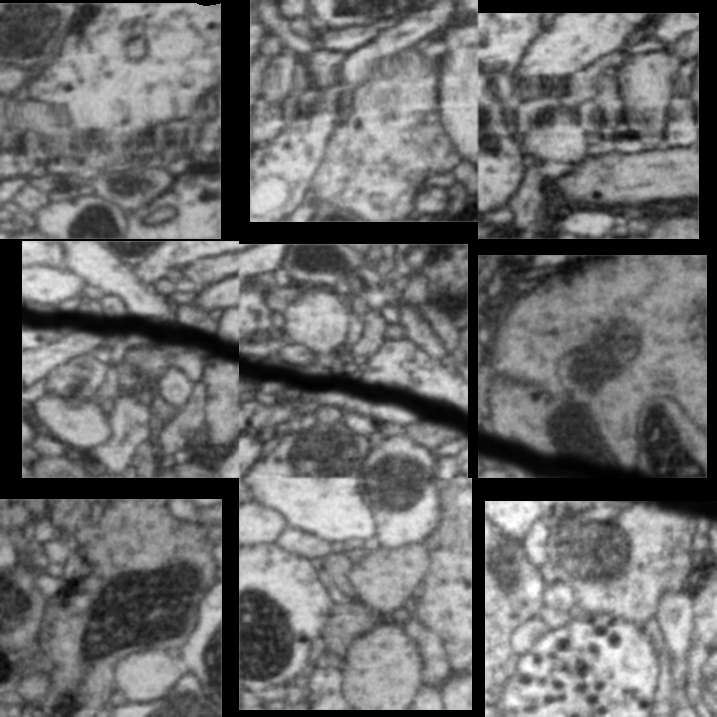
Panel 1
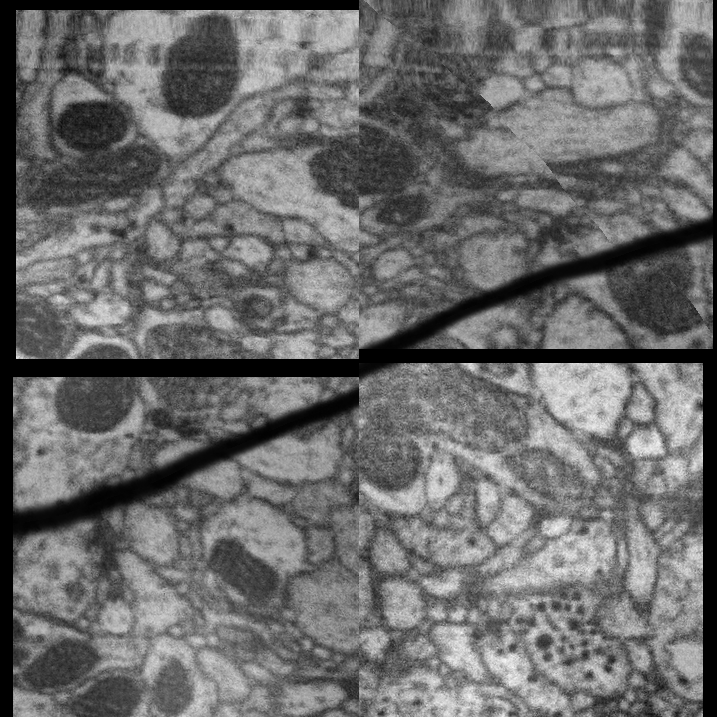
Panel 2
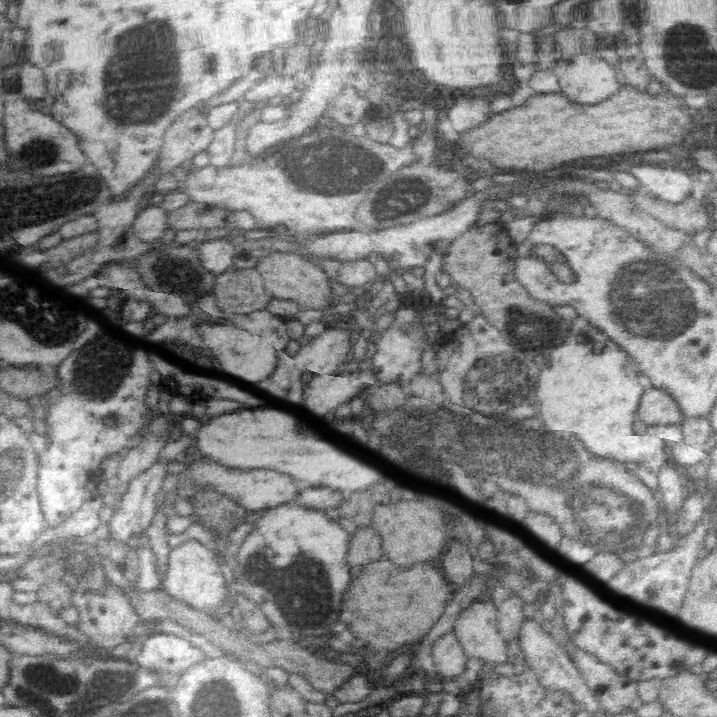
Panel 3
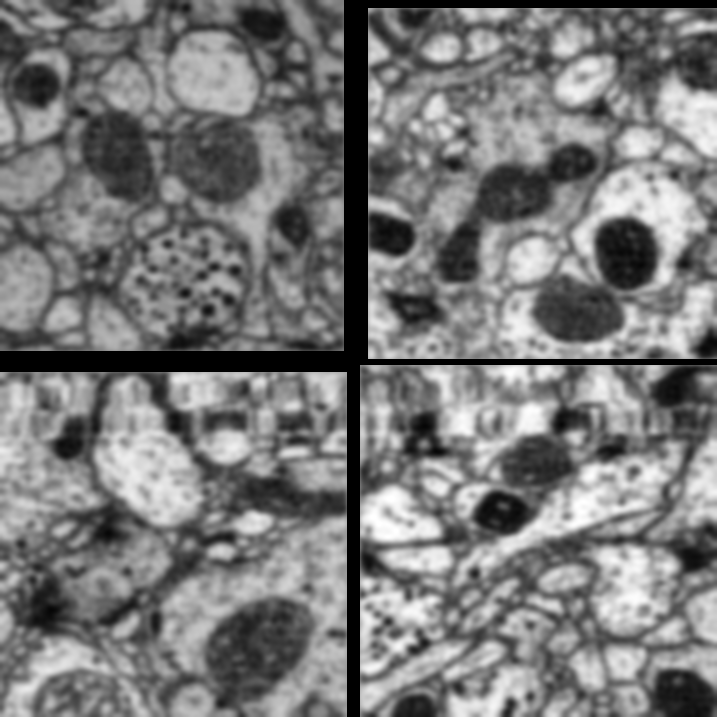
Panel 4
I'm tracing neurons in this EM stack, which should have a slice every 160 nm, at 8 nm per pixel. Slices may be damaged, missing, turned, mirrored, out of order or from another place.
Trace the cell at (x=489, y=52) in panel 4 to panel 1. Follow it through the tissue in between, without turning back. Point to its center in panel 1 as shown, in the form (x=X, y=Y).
(x=130, y=421)

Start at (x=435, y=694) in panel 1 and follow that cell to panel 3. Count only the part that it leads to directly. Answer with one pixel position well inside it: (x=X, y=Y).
(x=450, y=661)

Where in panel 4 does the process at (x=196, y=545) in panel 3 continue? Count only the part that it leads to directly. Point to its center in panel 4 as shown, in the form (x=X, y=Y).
(x=531, y=262)

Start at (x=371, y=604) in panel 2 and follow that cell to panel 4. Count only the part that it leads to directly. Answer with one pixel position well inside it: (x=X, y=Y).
(x=16, y=288)

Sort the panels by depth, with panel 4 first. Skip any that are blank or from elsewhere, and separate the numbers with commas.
4, 1, 3, 2

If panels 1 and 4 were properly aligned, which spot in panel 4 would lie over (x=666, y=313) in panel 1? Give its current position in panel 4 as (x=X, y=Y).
(x=321, y=614)

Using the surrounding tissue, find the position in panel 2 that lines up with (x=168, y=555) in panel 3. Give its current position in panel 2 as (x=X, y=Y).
(x=133, y=524)

